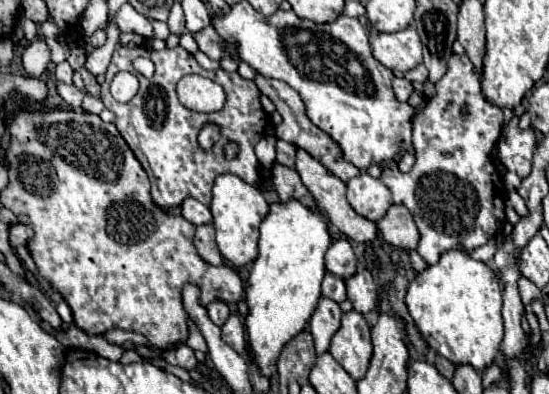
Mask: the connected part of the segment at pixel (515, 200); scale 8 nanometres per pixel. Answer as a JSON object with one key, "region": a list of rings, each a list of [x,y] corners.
{"region":[[[511,190],[509,194],[507,194],[507,200],[505,200],[505,206],[509,206],[509,208],[513,208],[519,216],[525,216],[527,214],[527,206],[525,206],[525,200],[515,192],[515,190]]]}

